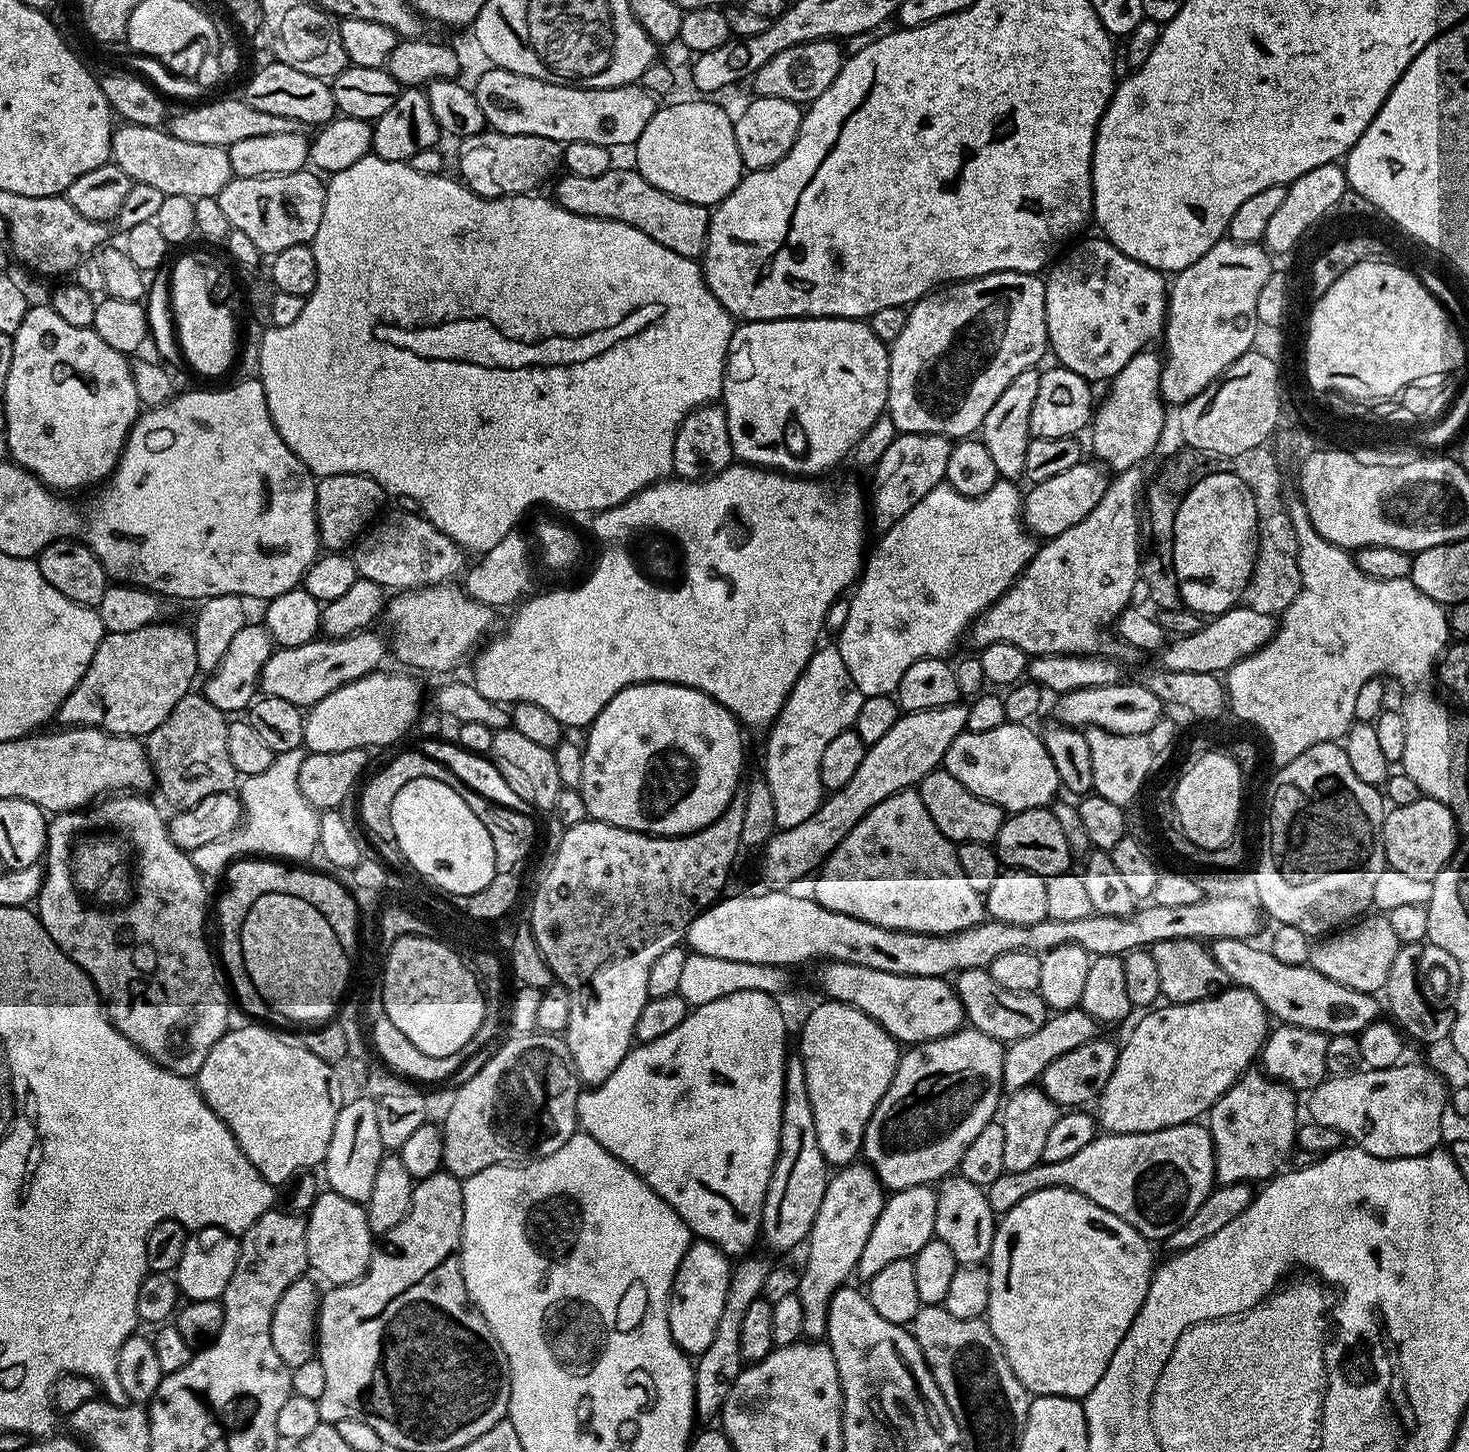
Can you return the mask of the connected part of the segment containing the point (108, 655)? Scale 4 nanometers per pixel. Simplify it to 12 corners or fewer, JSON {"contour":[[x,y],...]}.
{"contour":[[187,627],[105,634],[55,719],[146,738],[198,654]]}

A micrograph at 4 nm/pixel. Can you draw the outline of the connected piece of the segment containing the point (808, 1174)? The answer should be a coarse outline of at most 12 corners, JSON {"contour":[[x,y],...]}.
{"contour":[[799,1054],[784,1063],[780,1149],[760,1234],[803,1245],[830,1165]]}

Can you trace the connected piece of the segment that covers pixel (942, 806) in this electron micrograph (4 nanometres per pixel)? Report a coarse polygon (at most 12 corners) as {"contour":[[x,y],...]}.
{"contour":[[943,770],[918,785],[934,826],[957,845],[991,845],[1006,819]]}

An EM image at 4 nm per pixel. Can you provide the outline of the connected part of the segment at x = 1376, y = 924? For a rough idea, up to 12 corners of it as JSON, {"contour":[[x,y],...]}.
{"contour":[[1387,915],[1313,943],[1308,964],[1342,986],[1383,989],[1401,942]]}

